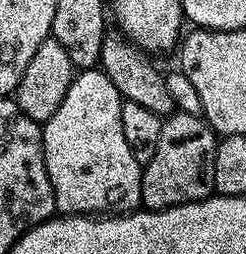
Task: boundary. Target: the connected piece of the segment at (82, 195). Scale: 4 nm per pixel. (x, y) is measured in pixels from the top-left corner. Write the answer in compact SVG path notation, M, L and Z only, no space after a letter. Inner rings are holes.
M101 68L83 69L70 82L68 91L64 95L64 103L56 107L56 111L42 125L42 150L44 151L44 167L48 171L48 179L52 183L54 192L54 208L62 215L106 215L113 211L121 215L137 210L142 205L142 171L143 165L136 163L136 155L132 155L132 150L128 148L128 139L124 139L124 123L120 123L120 107L124 98L116 91L112 79L103 73Z

